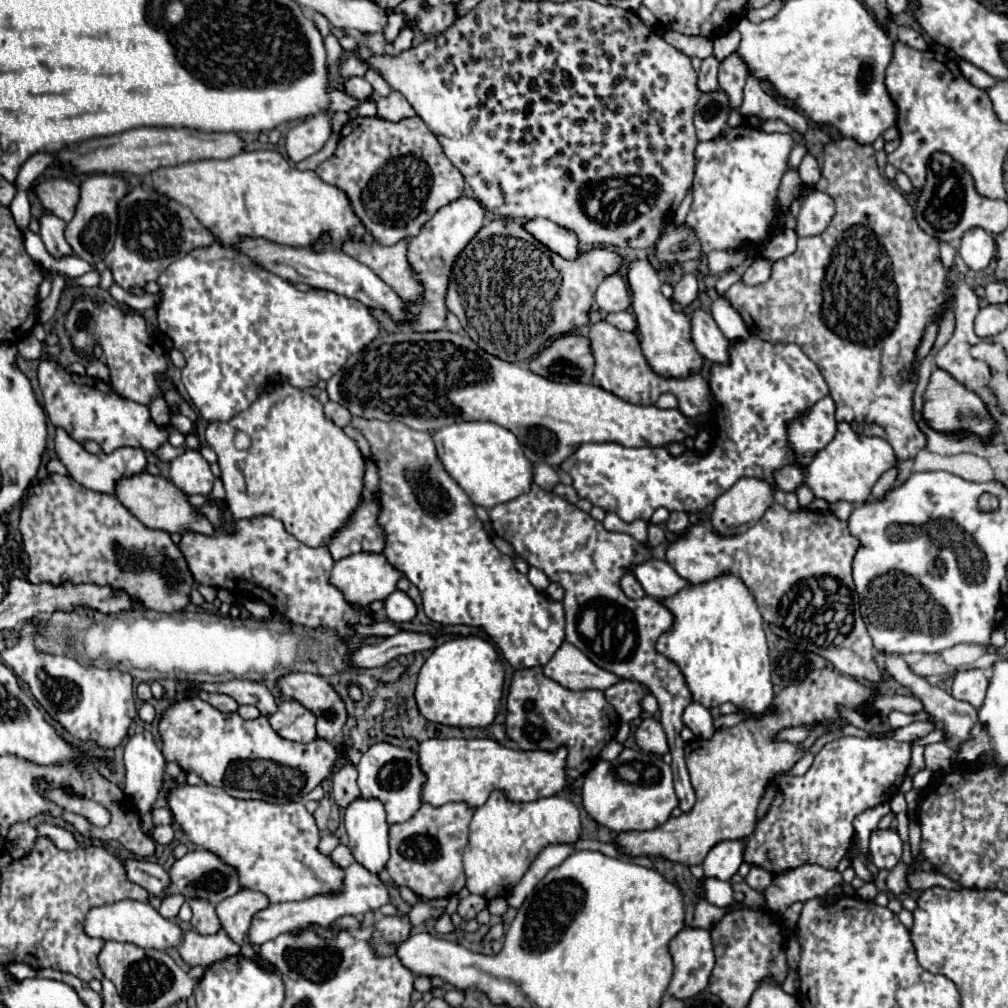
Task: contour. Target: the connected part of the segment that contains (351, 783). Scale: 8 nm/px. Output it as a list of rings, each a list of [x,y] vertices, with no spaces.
[[[342,758],[332,774],[332,796],[336,800],[336,804],[340,806],[340,810],[344,810],[344,806],[348,806],[348,802],[354,802],[356,798],[360,798],[360,790],[356,786],[356,768],[348,762],[348,758]]]

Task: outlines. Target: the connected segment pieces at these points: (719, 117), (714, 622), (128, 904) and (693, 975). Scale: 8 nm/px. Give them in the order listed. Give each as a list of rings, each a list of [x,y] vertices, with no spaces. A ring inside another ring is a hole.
[[[722,92],[714,94],[702,94],[698,104],[696,104],[696,114],[694,114],[694,126],[696,126],[696,136],[700,142],[714,140],[724,128],[726,128],[726,118],[728,118],[728,98]]]
[[[720,574],[708,582],[692,584],[682,588],[670,598],[664,598],[662,604],[672,612],[674,624],[668,632],[660,634],[656,642],[656,650],[666,656],[670,662],[674,662],[692,694],[692,700],[702,704],[704,708],[718,708],[724,702],[736,704],[740,710],[752,710],[752,712],[764,712],[768,710],[774,692],[770,682],[770,660],[768,660],[768,644],[764,636],[764,620],[756,606],[756,600],[752,598],[752,592],[736,578],[734,574]]]
[[[120,900],[104,906],[92,906],[84,918],[84,932],[92,938],[102,940],[116,940],[116,942],[132,942],[140,948],[156,948],[166,950],[178,946],[182,930],[160,916],[160,912],[150,902],[136,902],[136,900]]]
[[[686,926],[670,942],[670,954],[674,958],[674,972],[666,994],[676,1000],[684,1000],[704,992],[714,968],[710,932]]]

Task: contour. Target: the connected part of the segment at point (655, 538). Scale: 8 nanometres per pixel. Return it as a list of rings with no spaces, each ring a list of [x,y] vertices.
[[[650,524],[650,526],[648,526],[648,544],[656,546],[656,544],[660,544],[660,542],[664,542],[664,540],[666,540],[664,528],[662,528],[662,526],[656,526],[656,524]]]

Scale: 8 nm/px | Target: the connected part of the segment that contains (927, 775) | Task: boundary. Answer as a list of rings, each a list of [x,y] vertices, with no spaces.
[[[922,770],[922,772],[918,772],[912,780],[914,780],[914,790],[916,792],[922,792],[922,790],[926,790],[928,788],[928,784],[930,784],[930,780],[932,780],[932,772],[928,772],[928,770]]]

